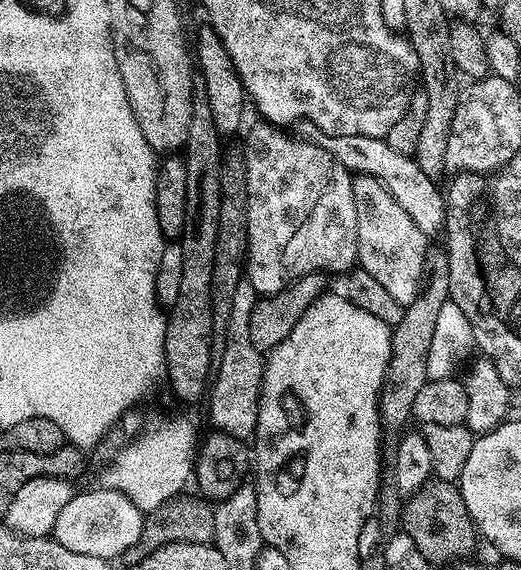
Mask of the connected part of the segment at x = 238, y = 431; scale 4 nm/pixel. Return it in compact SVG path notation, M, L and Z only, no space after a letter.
M242 281L235 292L235 303L231 310L229 340L226 353L219 368L219 375L211 379L207 391L209 403L209 419L218 431L231 437L239 437L246 441L254 438L259 417L259 400L261 400L261 378L265 372L265 361L262 352L257 350L249 340L249 315L259 296L252 284Z

